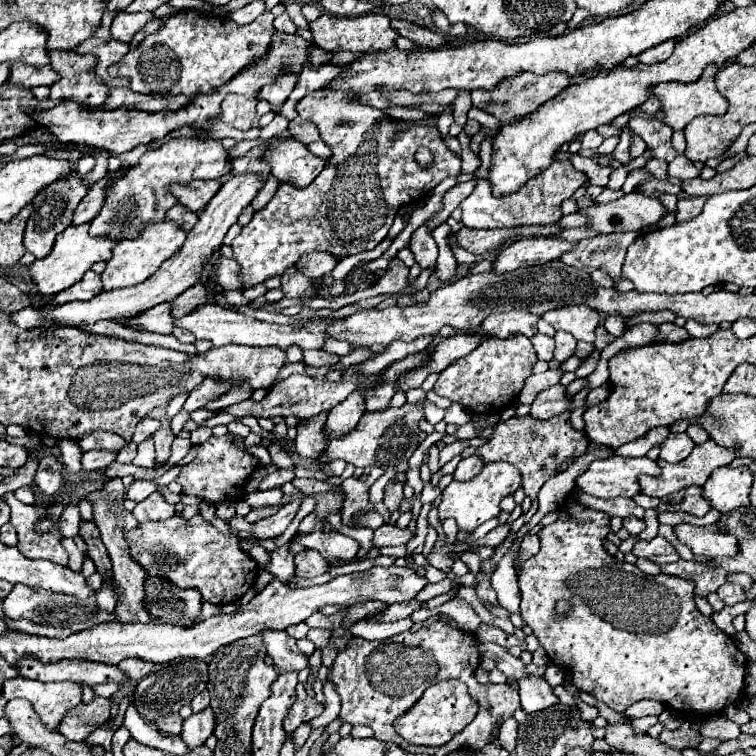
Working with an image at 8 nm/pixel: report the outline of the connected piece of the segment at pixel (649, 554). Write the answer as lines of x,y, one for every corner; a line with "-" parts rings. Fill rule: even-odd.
661,535
645,541
645,539
639,539
633,547
633,555
635,557
647,557
647,559
653,559
655,563
663,565
663,563
673,563
679,559
677,551
669,545
669,541

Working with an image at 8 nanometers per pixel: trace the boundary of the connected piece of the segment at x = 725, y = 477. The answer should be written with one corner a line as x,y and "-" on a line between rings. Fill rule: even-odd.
717,467
703,485
703,495
713,509
727,513
741,505
749,505
753,475
747,467

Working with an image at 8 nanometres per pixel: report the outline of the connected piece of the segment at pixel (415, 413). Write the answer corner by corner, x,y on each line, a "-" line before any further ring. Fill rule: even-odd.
405,403
403,407
389,407
387,411
365,413
359,425
349,435
333,439
327,445
325,461
343,459
347,463
353,463
355,467
371,465
381,469
393,469
397,463
407,461
419,447
419,421
423,421
423,407
419,403

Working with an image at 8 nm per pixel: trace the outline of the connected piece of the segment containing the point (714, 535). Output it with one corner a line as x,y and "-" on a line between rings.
679,523
673,527
677,539
683,545
689,545
695,555
735,555
737,553
737,539
733,535
723,535
723,531
711,531
715,525
697,527
691,523

